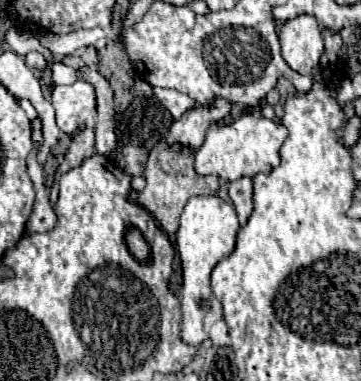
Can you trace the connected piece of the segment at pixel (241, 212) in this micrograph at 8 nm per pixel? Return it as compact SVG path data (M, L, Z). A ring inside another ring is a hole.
M247 177L233 181L229 185L229 199L237 211L239 223L245 225L253 211L253 181Z

